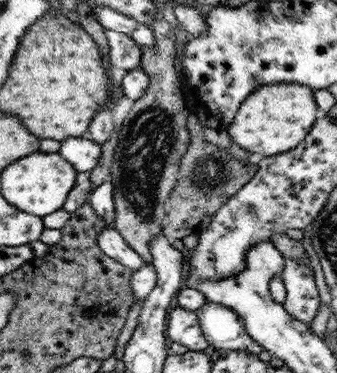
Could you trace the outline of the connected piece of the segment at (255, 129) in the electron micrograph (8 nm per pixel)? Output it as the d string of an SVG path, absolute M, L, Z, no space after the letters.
M293 82L269 83L258 87L241 102L236 116L225 130L241 149L271 157L303 143L319 116L314 90L310 87Z

